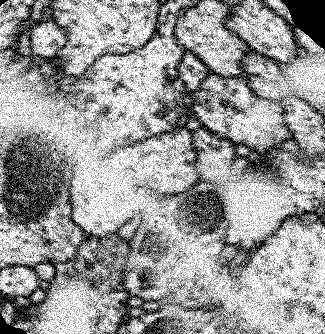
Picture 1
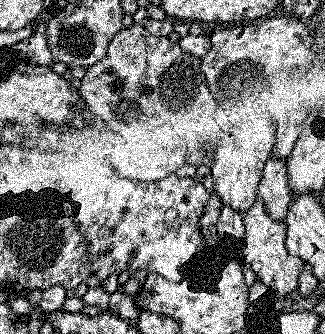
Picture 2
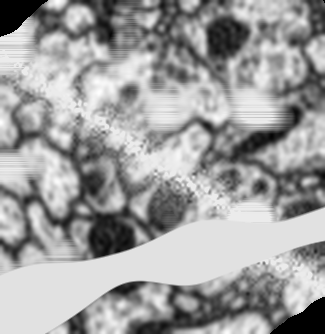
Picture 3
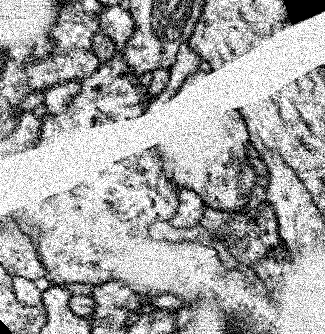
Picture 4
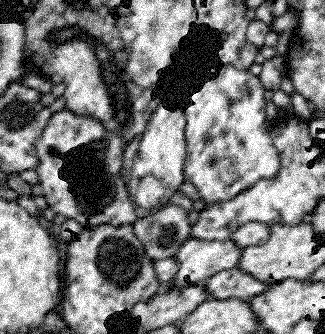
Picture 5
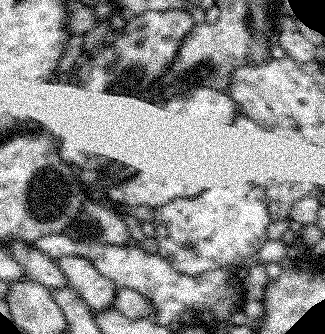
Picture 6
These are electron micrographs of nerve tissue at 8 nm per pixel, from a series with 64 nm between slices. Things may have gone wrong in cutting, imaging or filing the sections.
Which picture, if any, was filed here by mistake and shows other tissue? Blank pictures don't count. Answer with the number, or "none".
4

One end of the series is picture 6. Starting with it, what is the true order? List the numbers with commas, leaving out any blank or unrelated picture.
6, 5, 3, 2, 1

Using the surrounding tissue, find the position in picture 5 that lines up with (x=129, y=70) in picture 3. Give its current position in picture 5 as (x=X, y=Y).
(x=252, y=126)

